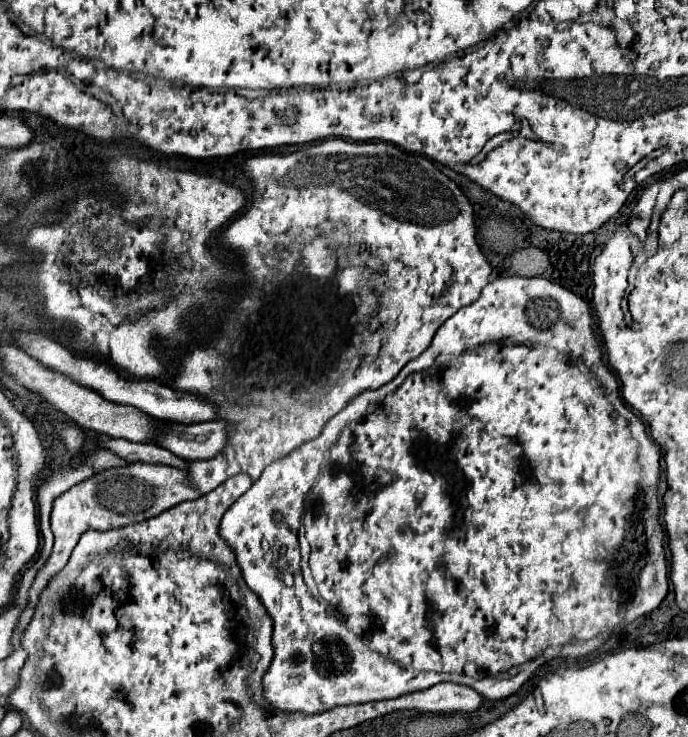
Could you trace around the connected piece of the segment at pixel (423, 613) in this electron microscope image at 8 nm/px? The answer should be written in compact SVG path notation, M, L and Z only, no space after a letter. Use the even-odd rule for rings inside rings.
M496 278L482 290L480 298L474 304L458 310L454 318L448 318L442 324L442 330L438 330L426 354L420 354L414 358L414 362L408 362L392 382L380 386L378 390L366 390L366 398L370 398L370 410L366 410L358 422L350 422L350 426L346 426L346 430L342 430L338 436L338 442L334 442L326 454L322 454L322 446L326 446L326 442L304 442L292 454L270 464L264 470L264 476L260 476L260 480L256 480L248 490L248 494L230 506L220 522L220 538L236 554L236 562L248 588L260 598L272 618L274 658L262 678L264 700L272 710L320 714L332 710L334 706L398 698L408 692L426 690L438 682L464 684L488 700L502 700L524 684L524 676L494 678L498 670L508 672L510 668L536 658L548 646L571 644L571 657L587 656L600 648L612 633L620 632L625 625L660 606L669 592L665 530L658 518L660 504L656 498L662 454L648 434L645 423L624 404L619 394L619 381L615 373L602 362L600 340L596 340L598 338L594 332L592 310L588 302L574 292L546 278ZM330 456L332 478L318 478L324 468L322 464ZM314 484L318 484L318 506L322 506L322 510L318 510L318 514L310 514L308 542L301 522L306 510L304 501ZM262 538L266 538L270 544L268 554L262 552ZM274 546L280 550L278 570L290 570L294 576L292 586L286 586L282 580L278 580L276 570L272 568Z

